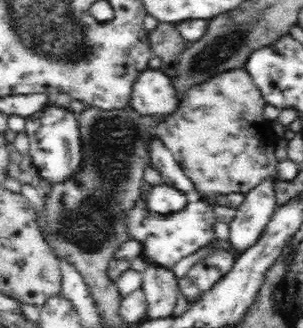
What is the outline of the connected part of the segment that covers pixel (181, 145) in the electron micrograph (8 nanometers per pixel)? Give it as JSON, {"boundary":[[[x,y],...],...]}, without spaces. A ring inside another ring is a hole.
{"boundary":[[[235,68],[219,73],[189,89],[182,97],[179,107],[165,121],[156,125],[157,140],[172,152],[184,173],[195,183],[201,195],[213,193],[247,193],[265,181],[265,177],[276,175],[278,161],[275,158],[279,137],[270,130],[271,122],[265,119],[264,94],[255,85],[253,78],[244,68]]]}

